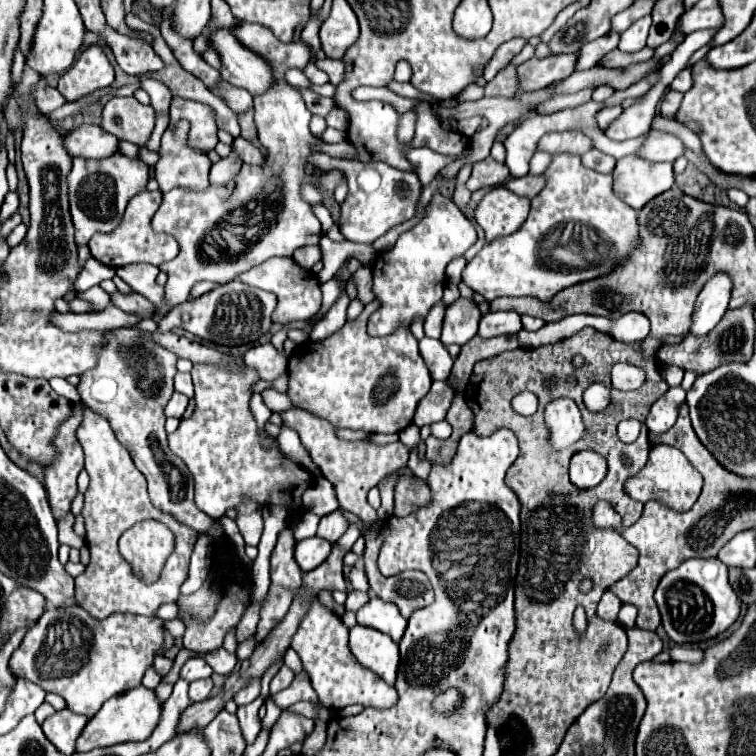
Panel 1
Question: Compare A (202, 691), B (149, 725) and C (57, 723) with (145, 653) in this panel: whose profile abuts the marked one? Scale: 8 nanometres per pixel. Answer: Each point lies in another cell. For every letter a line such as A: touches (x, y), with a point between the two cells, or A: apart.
A: apart
B: touches (113, 696)
C: touches (77, 713)

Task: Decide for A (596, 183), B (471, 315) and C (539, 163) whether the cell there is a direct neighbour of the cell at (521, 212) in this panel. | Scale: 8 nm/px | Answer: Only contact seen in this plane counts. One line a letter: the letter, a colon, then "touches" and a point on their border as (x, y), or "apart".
A: touches (516, 230)
B: apart
C: apart

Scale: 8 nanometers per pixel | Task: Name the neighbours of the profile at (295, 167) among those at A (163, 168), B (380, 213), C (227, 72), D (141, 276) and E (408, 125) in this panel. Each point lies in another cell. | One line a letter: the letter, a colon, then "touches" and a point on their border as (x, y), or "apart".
A: touches (187, 187)
B: touches (309, 156)
C: touches (267, 91)
D: touches (165, 296)
E: apart

